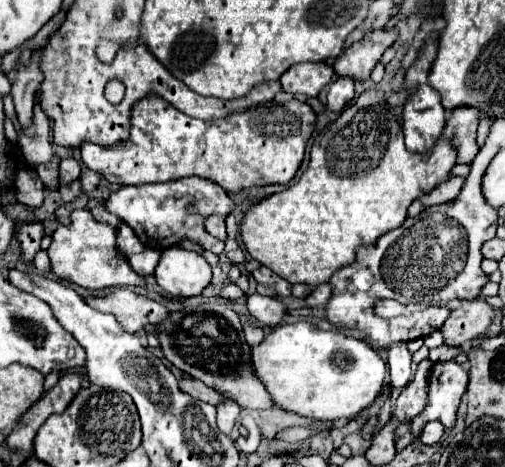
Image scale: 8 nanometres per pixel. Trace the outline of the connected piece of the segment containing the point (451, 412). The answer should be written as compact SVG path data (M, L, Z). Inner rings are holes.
M456 360L436 362L432 366L432 376L428 384L430 400L424 412L414 416L414 420L410 422L414 438L420 436L422 426L430 420L438 420L446 428L452 428L456 420L456 410L460 406L460 398L466 392L466 386L468 386L468 372L464 370L462 364L458 364Z

